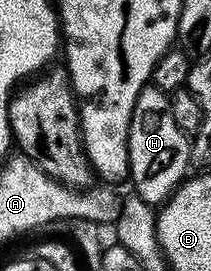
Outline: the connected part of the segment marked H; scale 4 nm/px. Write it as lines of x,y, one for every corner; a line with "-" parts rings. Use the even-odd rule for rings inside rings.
153,84
144,86
137,96
137,104
133,104
127,147
130,189
153,208
166,202
180,182
188,177
187,165
191,162
191,154
193,155
192,139
185,132
181,132
181,128
177,128
177,120
173,120
170,97

